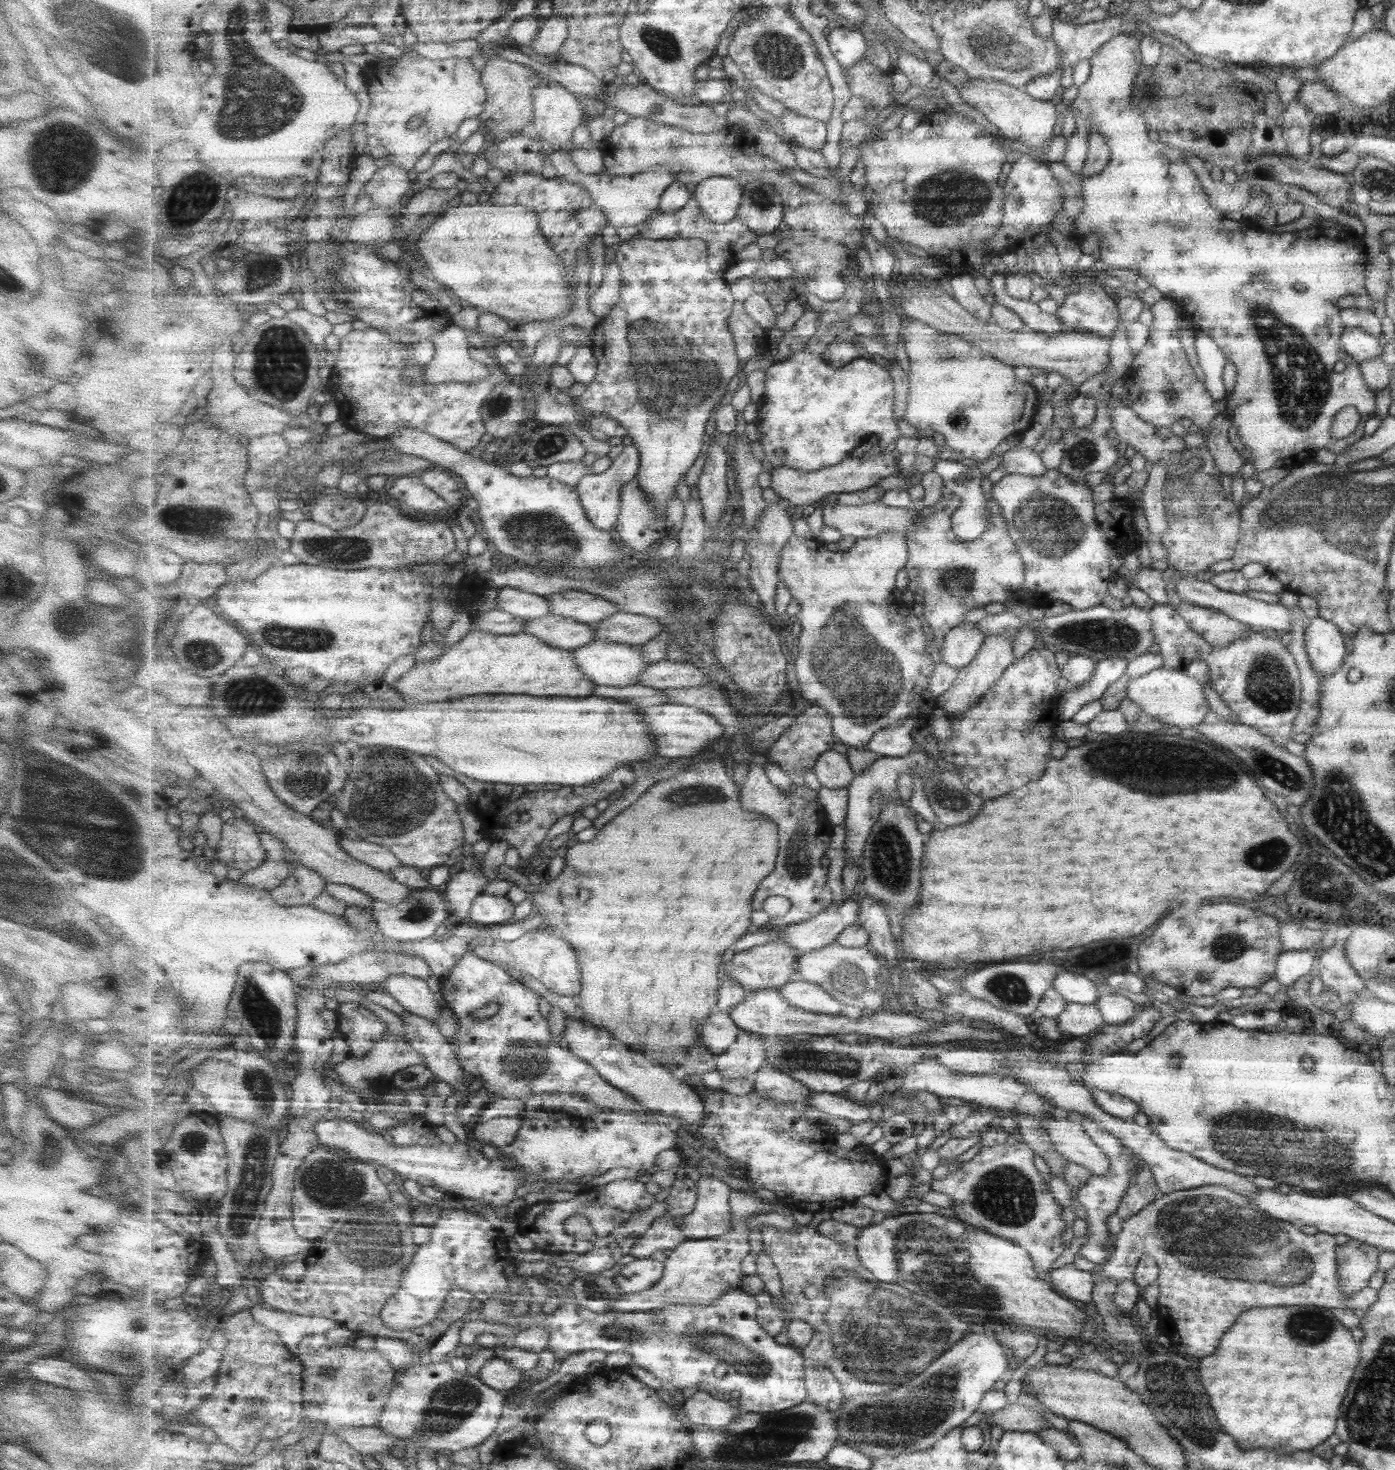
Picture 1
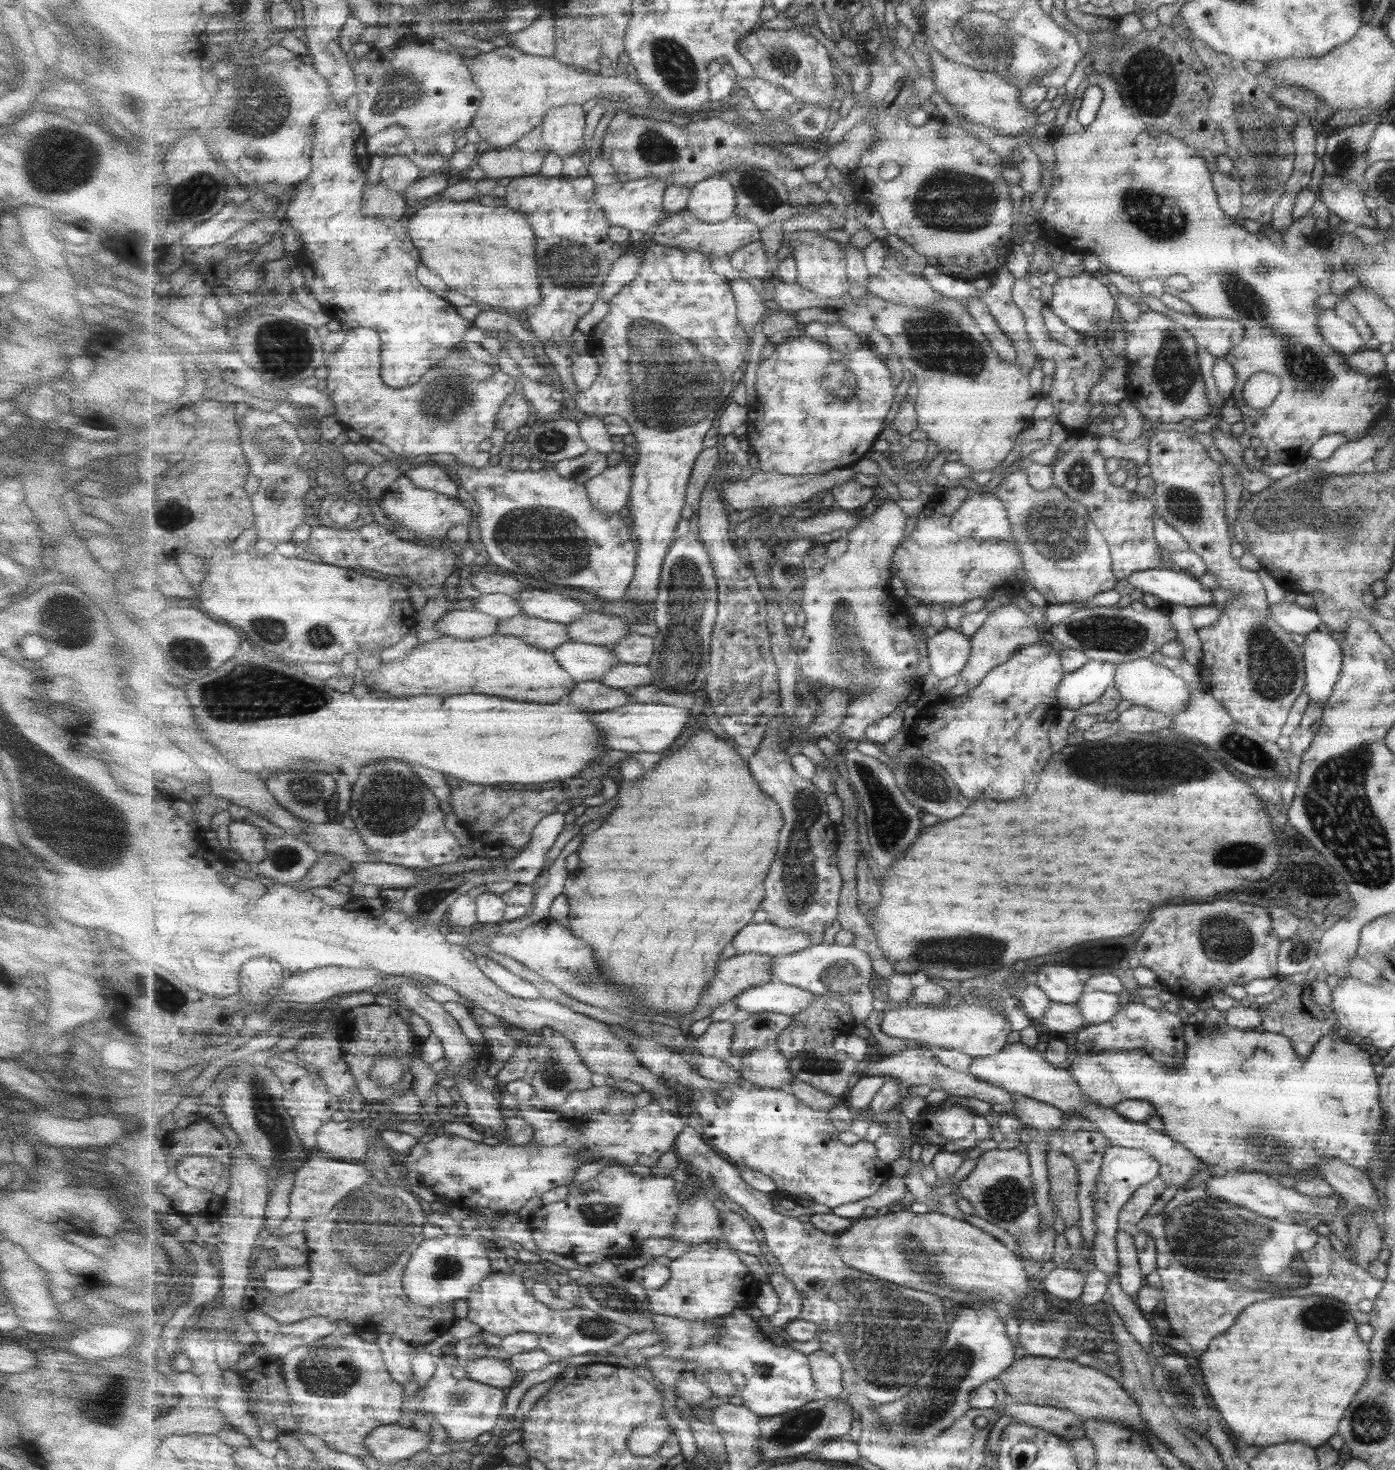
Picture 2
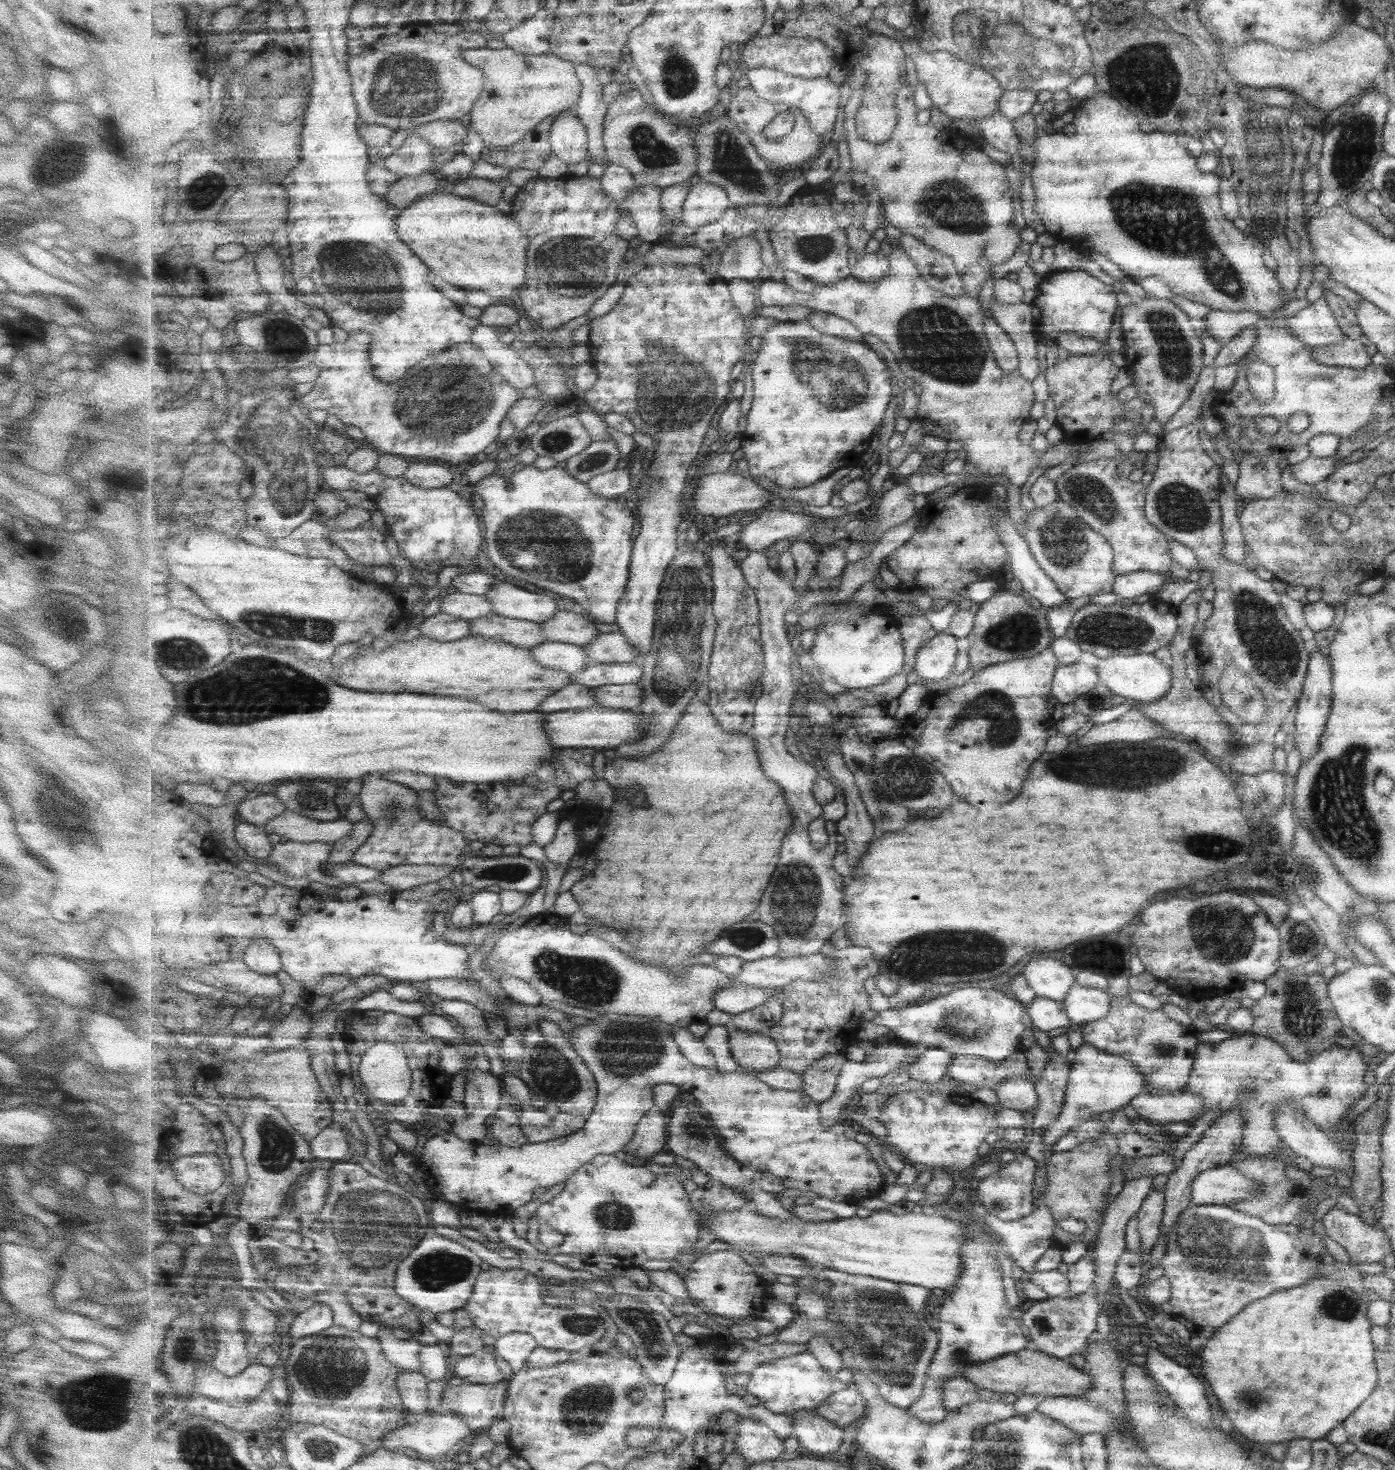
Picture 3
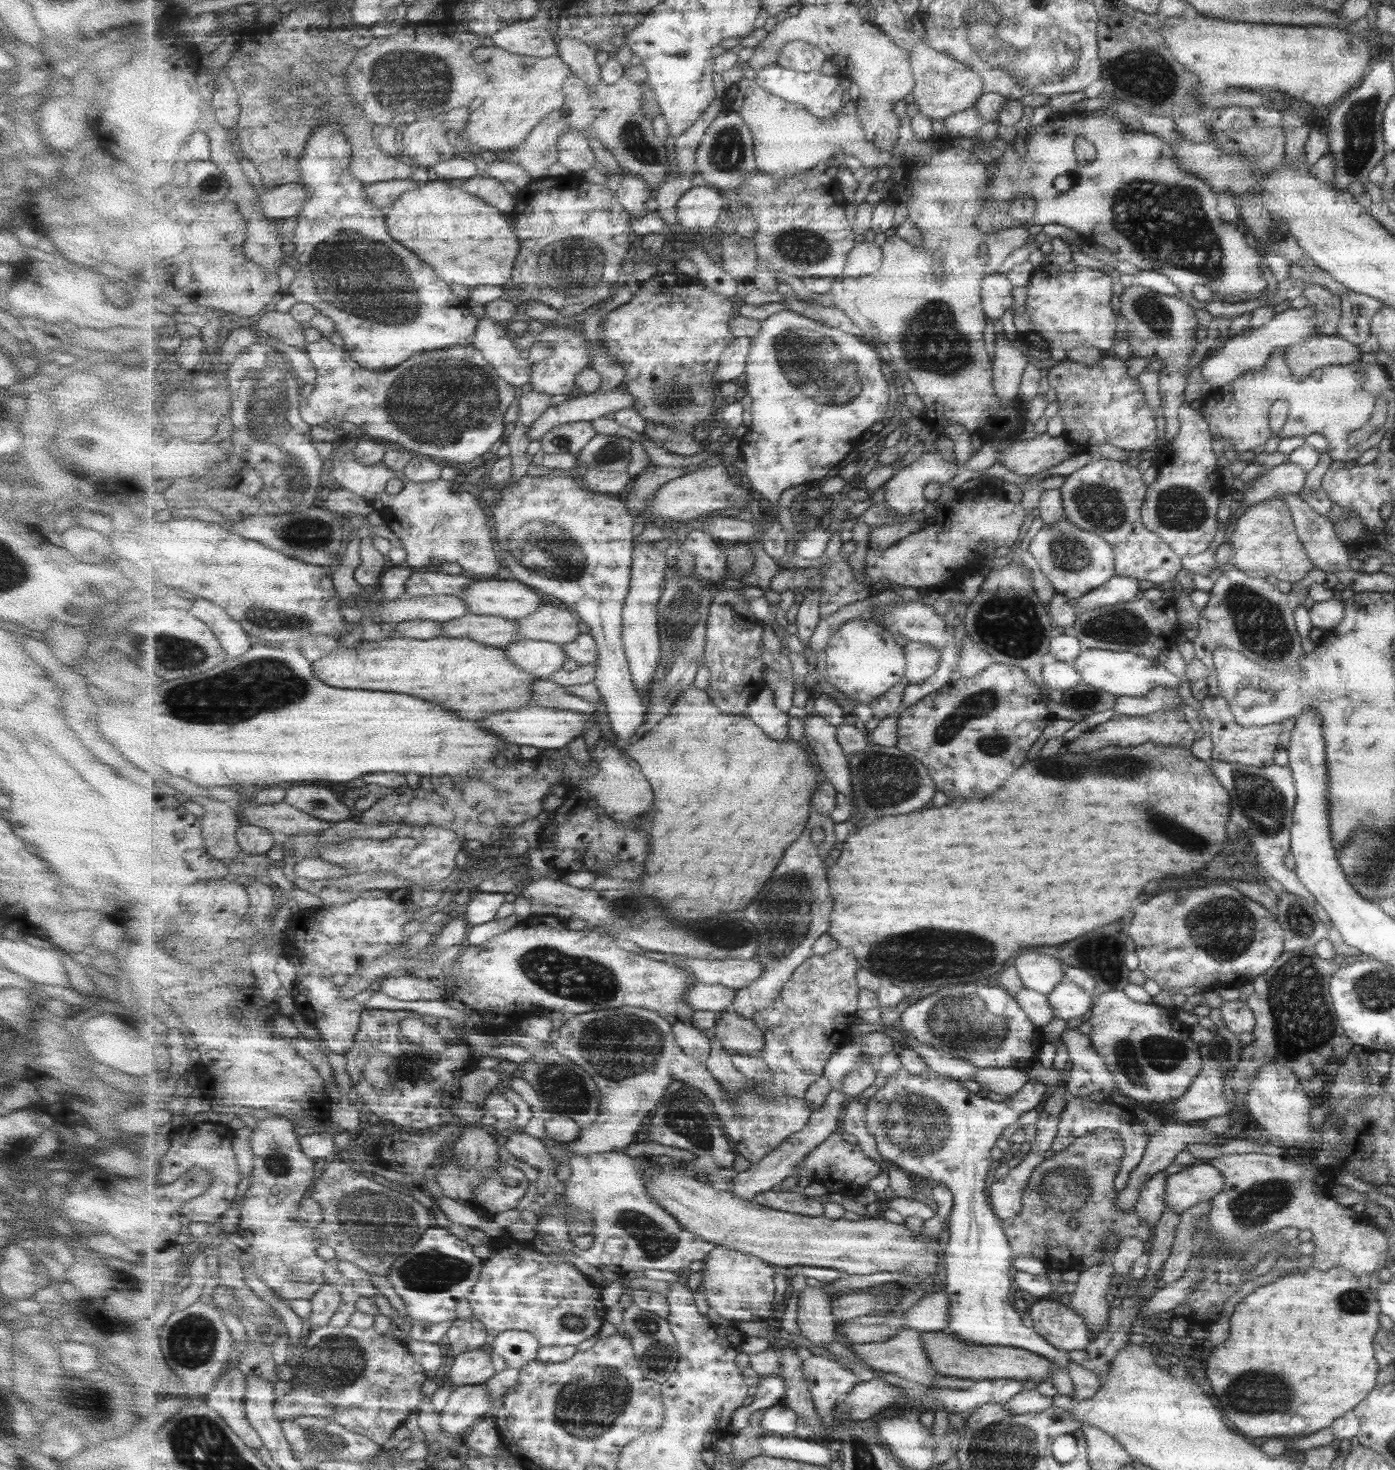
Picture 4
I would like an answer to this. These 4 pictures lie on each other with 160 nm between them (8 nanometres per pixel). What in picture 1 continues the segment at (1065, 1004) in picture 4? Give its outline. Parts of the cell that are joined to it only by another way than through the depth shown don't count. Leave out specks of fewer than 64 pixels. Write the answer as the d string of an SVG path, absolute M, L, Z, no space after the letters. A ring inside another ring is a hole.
M1107 991L1099 993L1094 1002L1096 1009L1106 1025L1117 1025L1127 1022L1138 1010L1139 1006L1130 999Z

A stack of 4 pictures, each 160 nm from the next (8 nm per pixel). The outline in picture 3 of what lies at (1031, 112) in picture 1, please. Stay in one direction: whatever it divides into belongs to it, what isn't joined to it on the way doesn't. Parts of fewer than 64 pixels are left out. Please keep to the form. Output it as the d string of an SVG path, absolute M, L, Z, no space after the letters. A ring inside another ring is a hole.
M907 38L901 43L916 68L919 82L927 87L933 108L938 109L947 117L961 120L981 120L998 113L999 101L1006 90L1002 84L985 68L960 59L958 55L945 51L925 52L922 41Z

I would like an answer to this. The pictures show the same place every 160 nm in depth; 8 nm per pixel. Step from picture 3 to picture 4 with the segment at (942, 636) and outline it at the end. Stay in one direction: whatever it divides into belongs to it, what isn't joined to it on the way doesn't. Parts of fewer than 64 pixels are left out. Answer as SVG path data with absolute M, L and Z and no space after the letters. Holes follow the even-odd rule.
M908 642L904 646L907 659L906 676L910 684L921 684L939 672L942 652L924 642Z

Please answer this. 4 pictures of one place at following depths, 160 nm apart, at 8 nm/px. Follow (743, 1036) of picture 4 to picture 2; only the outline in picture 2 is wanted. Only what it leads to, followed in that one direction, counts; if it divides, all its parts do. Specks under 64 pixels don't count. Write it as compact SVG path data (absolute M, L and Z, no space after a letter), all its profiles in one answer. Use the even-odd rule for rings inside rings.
M777 1046L758 1048L737 1063L742 1077L759 1088L783 1088L794 1081L790 1060Z

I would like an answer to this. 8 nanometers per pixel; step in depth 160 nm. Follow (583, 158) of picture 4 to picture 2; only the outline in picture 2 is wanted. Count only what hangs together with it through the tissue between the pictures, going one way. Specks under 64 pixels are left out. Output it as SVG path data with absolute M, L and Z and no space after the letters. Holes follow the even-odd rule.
M567 104L547 111L541 126L541 140L549 152L563 159L580 154L584 148L585 116L587 112L581 105Z

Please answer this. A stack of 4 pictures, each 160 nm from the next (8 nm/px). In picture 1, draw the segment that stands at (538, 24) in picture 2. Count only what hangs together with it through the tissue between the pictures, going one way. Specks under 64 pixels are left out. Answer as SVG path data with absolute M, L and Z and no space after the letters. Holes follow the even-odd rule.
M550 16L543 21L538 36L535 37L531 48L534 50L534 57L540 59L559 52L570 36L568 20L561 16Z

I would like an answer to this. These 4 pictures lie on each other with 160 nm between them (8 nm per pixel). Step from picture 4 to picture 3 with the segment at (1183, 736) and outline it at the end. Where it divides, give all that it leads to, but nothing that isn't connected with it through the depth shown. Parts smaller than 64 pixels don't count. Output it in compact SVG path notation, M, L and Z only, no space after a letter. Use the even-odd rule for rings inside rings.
M1131 709L1125 714L1116 718L1114 721L1095 725L1090 724L1084 730L1082 730L1077 735L1076 743L1079 746L1091 746L1091 745L1103 745L1110 742L1125 742L1136 743L1141 742L1141 740L1147 740L1147 738L1152 739L1155 737L1171 737L1169 732L1162 729L1162 726L1153 722L1150 718L1147 718L1146 714L1143 714L1140 710Z

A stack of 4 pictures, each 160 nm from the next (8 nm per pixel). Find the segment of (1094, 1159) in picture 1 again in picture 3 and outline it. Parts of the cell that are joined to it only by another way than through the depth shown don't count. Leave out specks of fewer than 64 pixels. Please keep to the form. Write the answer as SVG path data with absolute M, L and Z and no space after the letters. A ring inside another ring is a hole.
M1012 1076L998 1084L995 1093L1000 1105L1005 1108L1013 1108L1020 1112L1029 1110L1033 1114L1036 1113L1039 1102L1036 1083L1028 1078Z

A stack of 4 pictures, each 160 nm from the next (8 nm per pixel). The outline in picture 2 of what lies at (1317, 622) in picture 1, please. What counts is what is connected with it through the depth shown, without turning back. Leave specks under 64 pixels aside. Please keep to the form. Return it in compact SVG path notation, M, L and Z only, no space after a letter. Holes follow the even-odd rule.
M1317 628L1304 635L1301 653L1302 665L1304 666L1303 693L1308 696L1308 704L1317 703L1323 706L1341 670L1342 652L1340 644L1338 640L1331 637L1330 632L1323 628Z

